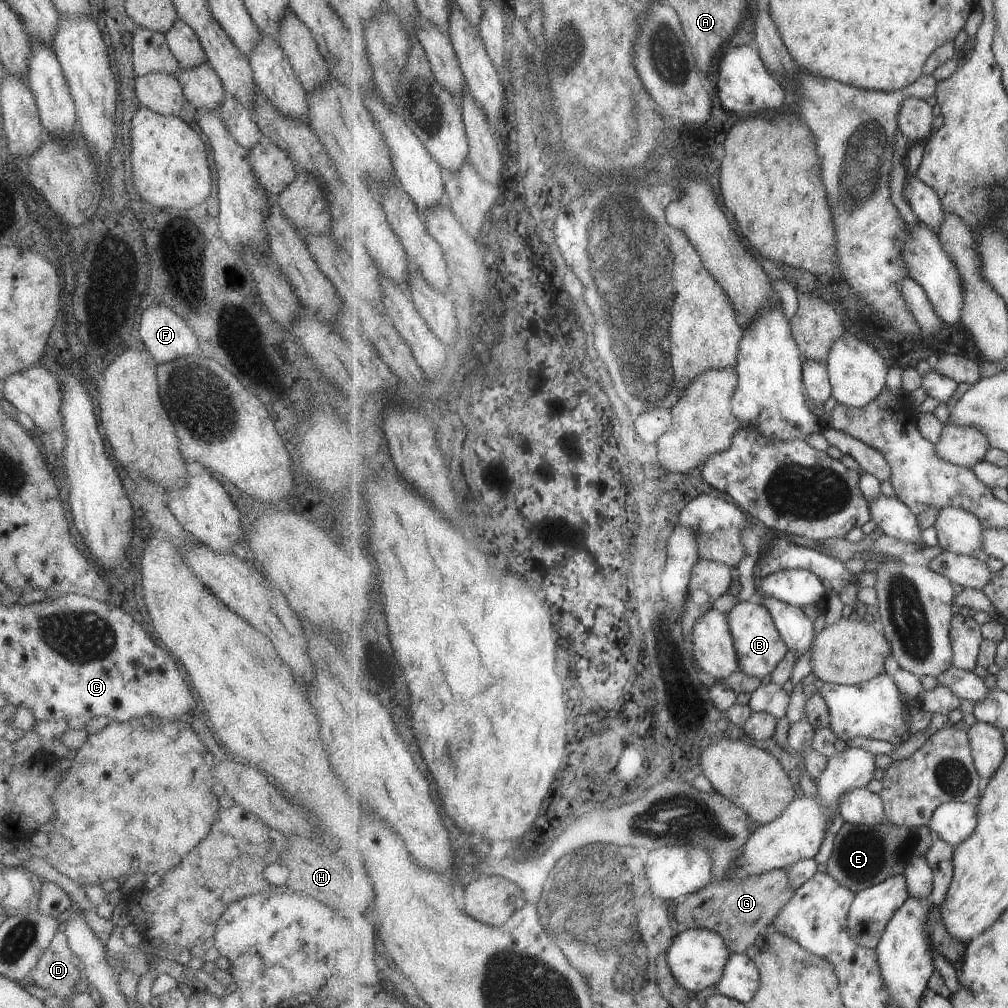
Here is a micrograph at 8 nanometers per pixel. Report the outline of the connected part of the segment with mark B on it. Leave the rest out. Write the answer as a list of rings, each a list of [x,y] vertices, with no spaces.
[[[752,599],[737,603],[727,615],[739,653],[740,670],[760,679],[771,675],[781,660],[790,654],[788,644],[781,636],[772,612],[757,599]]]

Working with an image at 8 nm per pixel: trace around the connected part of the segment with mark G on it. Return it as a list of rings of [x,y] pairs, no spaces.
[[[773,869],[745,880],[715,880],[707,888],[701,888],[699,892],[678,901],[675,917],[677,922],[687,924],[689,929],[705,928],[721,934],[732,954],[742,954],[772,924],[773,918],[795,896],[795,891],[789,884],[787,869]]]

